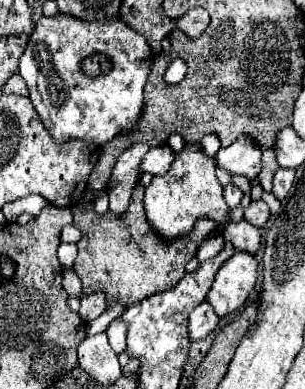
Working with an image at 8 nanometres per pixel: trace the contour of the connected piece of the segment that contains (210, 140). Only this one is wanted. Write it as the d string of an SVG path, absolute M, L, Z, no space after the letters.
M207 135L207 137L201 139L201 149L207 155L211 155L211 157L215 157L215 153L219 151L219 147L221 147L221 143L219 143L219 139L215 135Z

